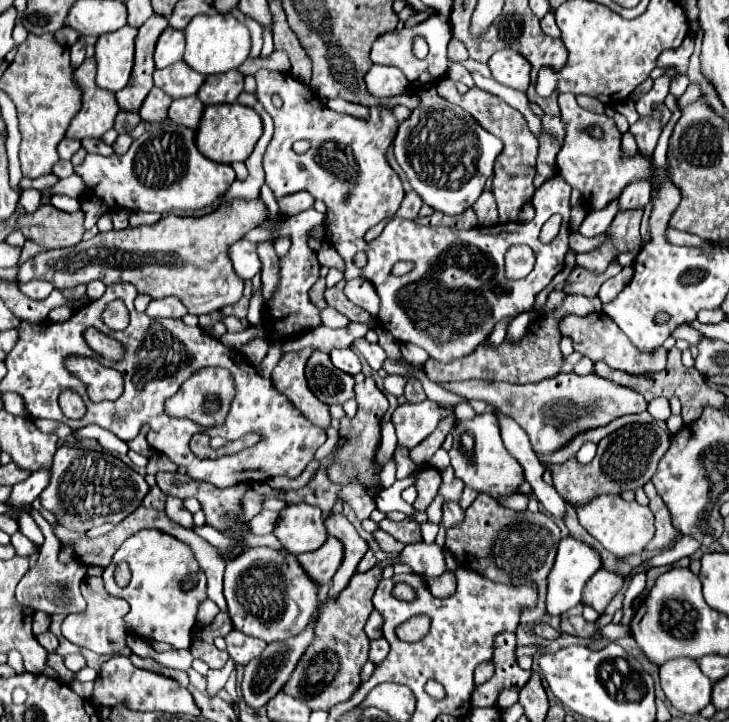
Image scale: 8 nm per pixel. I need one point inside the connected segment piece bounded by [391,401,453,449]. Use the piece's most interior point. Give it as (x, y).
(413, 423)

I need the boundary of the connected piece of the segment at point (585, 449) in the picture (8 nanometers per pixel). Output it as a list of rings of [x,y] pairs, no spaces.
[[[585,443],[585,445],[581,447],[581,451],[577,453],[577,461],[579,461],[579,463],[591,463],[593,457],[595,457],[595,451],[597,451],[597,445]]]

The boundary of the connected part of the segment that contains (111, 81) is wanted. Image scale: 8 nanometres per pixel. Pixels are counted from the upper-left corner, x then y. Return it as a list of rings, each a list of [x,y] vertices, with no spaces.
[[[125,25],[113,33],[105,33],[99,37],[95,45],[99,87],[117,93],[127,85],[133,69],[135,35],[137,35],[137,29],[131,25]]]

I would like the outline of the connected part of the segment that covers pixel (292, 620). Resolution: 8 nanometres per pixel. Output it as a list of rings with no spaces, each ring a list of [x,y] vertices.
[[[253,547],[237,557],[237,561],[227,561],[225,599],[233,627],[249,637],[263,639],[265,643],[285,641],[303,633],[315,613],[319,589],[321,585],[317,585],[297,557],[287,551],[281,553],[269,547]]]

